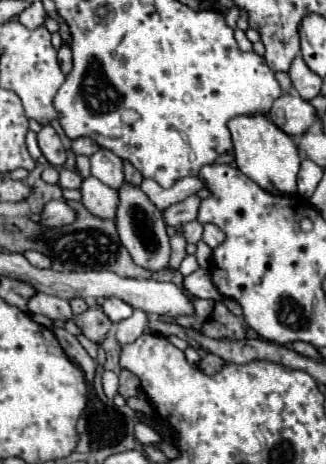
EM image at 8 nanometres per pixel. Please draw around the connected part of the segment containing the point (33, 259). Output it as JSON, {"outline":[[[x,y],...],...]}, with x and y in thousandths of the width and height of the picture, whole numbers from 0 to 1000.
{"outline":[[[77,541],[71,550],[77,550],[77,558],[83,558],[95,571],[107,571],[107,575],[126,575],[126,580],[156,575],[150,554],[144,554],[144,550],[132,550],[132,545],[120,545],[120,541]]]}

